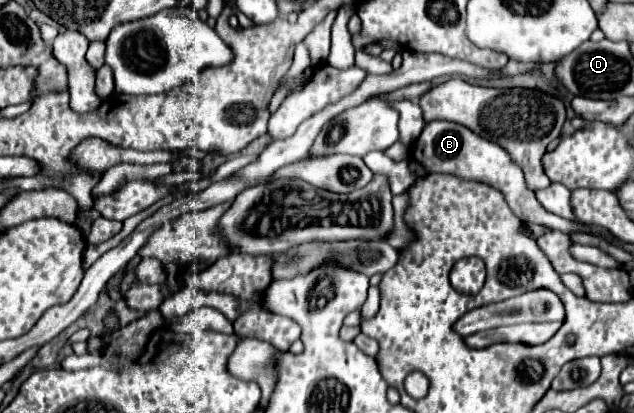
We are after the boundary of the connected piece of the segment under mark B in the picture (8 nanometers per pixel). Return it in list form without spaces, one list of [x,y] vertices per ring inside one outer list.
[[[432,120],[424,126],[422,134],[414,142],[412,156],[428,170],[428,172],[446,172],[446,174],[456,174],[466,180],[480,180],[486,182],[498,190],[504,192],[506,202],[510,204],[512,212],[518,214],[518,218],[524,224],[544,224],[554,230],[560,230],[564,234],[574,232],[574,222],[568,222],[552,212],[548,212],[534,196],[534,192],[526,190],[524,174],[522,168],[512,160],[512,156],[496,142],[486,140],[472,132],[470,128],[456,124],[456,122],[446,122],[446,120]]]

